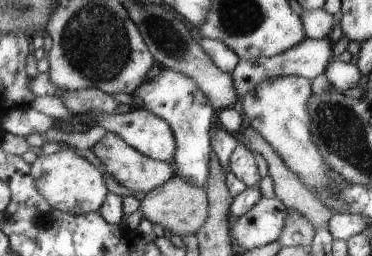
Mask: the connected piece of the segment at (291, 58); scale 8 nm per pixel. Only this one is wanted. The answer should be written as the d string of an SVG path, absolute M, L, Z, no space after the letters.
M306 38L300 44L296 44L294 48L282 52L272 57L261 57L255 60L244 60L240 58L236 68L232 70L231 76L233 79L234 88L241 97L246 96L248 92L252 92L254 88L258 88L262 82L266 80L274 80L274 78L286 78L286 76L296 76L296 78L304 77L313 81L317 76L324 73L328 64L332 61L333 43L329 38L322 38L322 40L314 38Z

